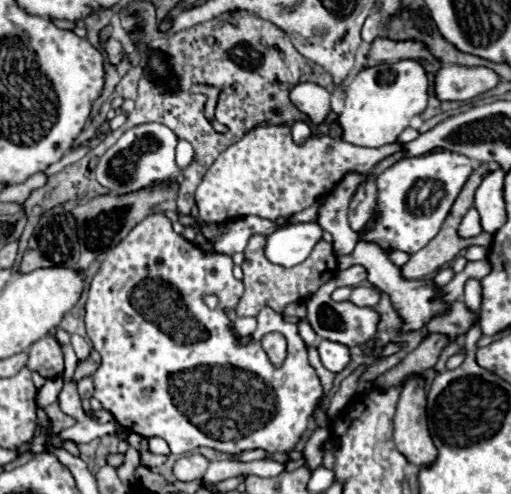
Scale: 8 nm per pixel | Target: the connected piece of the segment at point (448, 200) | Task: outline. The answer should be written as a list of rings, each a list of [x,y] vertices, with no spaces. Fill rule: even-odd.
[[[432,151],[432,153],[422,155],[422,157],[396,161],[392,167],[388,167],[386,171],[382,171],[378,175],[376,211],[380,213],[380,219],[372,221],[368,225],[368,231],[366,231],[364,239],[378,243],[384,251],[394,251],[394,249],[400,249],[400,251],[406,251],[406,253],[420,251],[440,231],[446,215],[450,213],[450,207],[454,205],[460,189],[464,187],[464,183],[470,177],[472,171],[474,171],[474,163],[468,157],[456,155],[456,153],[450,153],[450,151]],[[420,179],[422,181],[438,181],[438,183],[442,183],[442,189],[444,189],[444,195],[438,201],[438,209],[434,209],[426,215],[414,215],[406,207],[406,195],[414,187],[414,183],[420,181]]]

